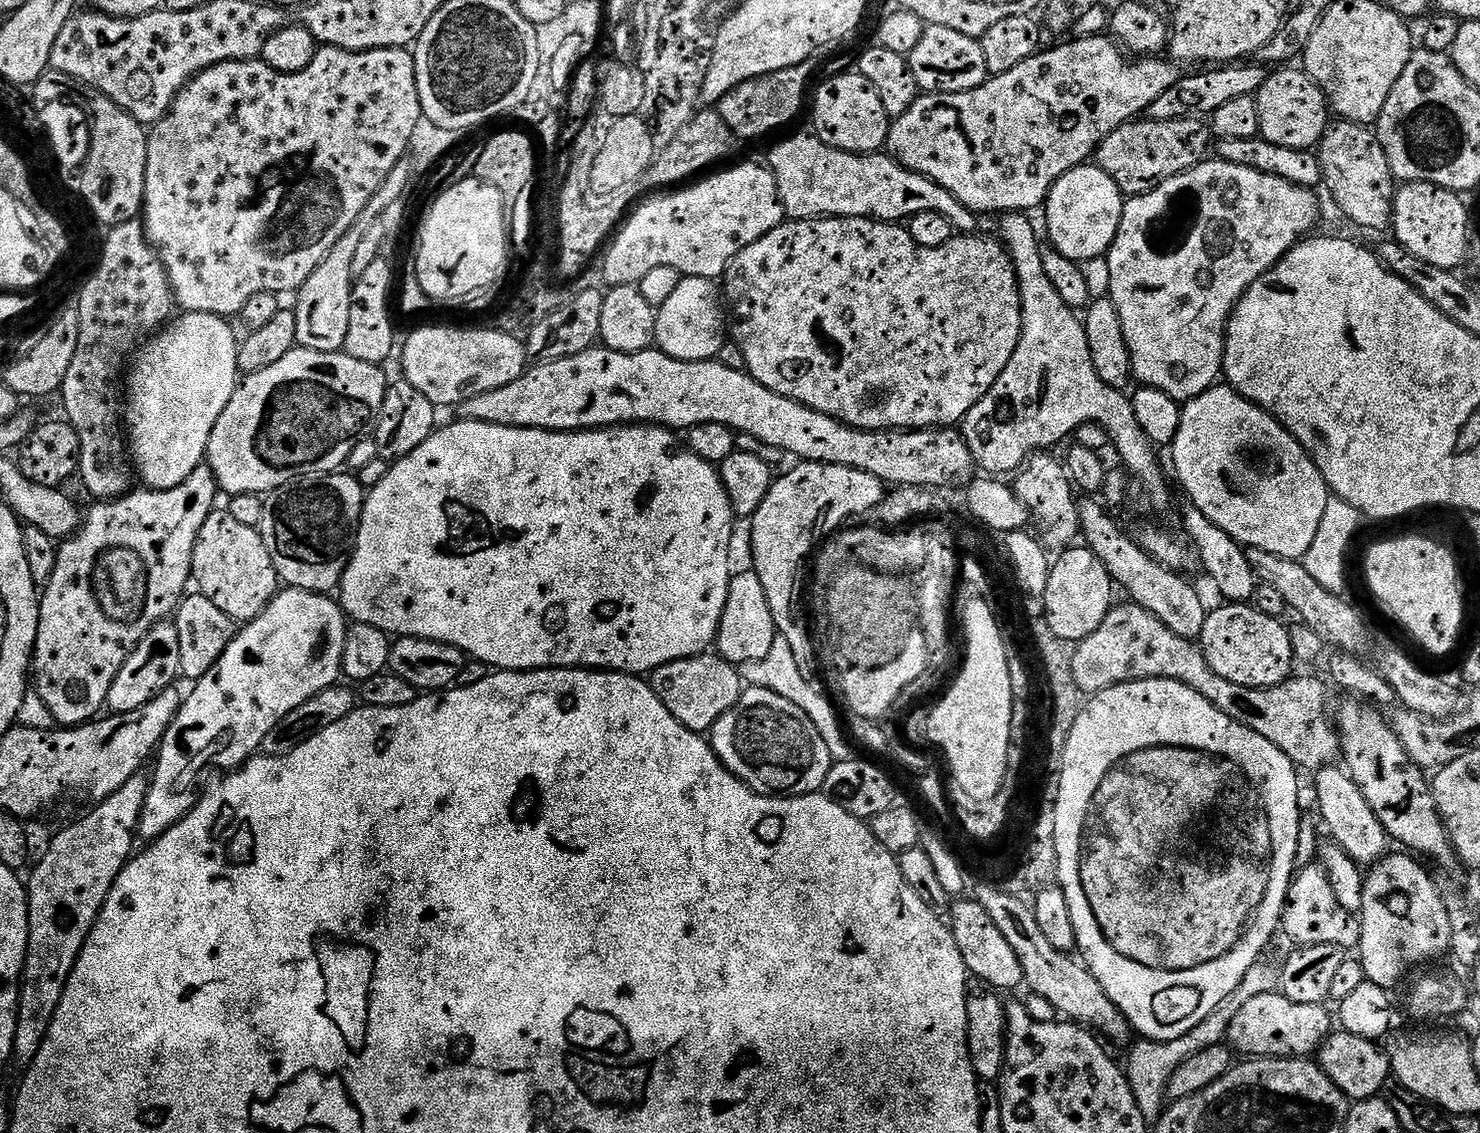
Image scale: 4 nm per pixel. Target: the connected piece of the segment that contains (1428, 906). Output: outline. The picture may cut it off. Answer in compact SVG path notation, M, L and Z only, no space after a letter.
M1384 855L1367 869L1358 913L1359 962L1368 981L1386 989L1398 983L1415 964L1445 955L1450 942L1450 918L1444 896L1436 889L1431 874L1411 855L1392 855Z

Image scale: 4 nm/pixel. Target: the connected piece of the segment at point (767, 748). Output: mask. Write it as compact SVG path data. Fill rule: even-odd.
M745 687L738 702L710 729L716 757L760 796L810 796L821 791L833 756L801 708L773 690Z

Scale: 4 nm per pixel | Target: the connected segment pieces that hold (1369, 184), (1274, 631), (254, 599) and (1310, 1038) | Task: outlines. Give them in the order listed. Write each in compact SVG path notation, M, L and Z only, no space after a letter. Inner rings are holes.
M1336 122L1318 145L1323 183L1328 183L1332 200L1348 220L1360 228L1388 228L1392 223L1392 202L1397 185L1379 138L1371 127L1351 122Z
M1251 603L1223 605L1207 613L1202 626L1198 647L1203 652L1214 674L1222 674L1226 682L1247 688L1273 688L1293 675L1294 657L1290 634L1272 616L1251 608Z
M213 510L206 518L196 539L192 555L192 580L199 595L210 598L222 614L237 622L258 618L262 610L276 597L282 581L270 558L268 541L255 527L243 524L228 512Z
M1276 990L1262 993L1246 1002L1234 1016L1226 1040L1244 1058L1308 1058L1333 1031L1334 1020L1328 1017L1326 1009L1324 1004L1290 1002Z

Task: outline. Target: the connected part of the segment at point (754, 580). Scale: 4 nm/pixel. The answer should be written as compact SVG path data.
M754 570L740 573L737 571L728 587L727 602L717 632L716 648L719 655L733 666L760 661L768 656L776 634L776 624L773 622L773 615L770 614L765 591L762 590L759 573Z

